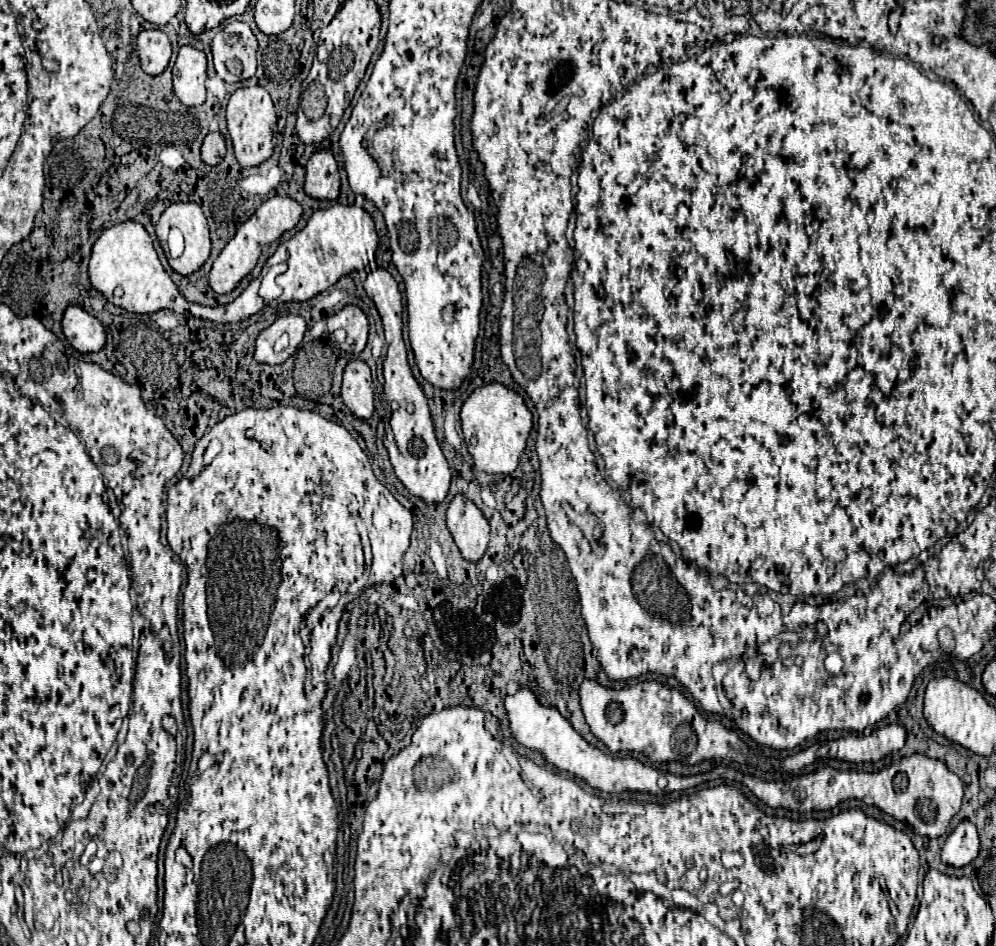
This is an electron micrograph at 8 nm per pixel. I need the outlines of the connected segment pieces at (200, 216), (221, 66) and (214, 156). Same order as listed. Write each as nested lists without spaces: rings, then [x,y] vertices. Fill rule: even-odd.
[[[176,202],[176,204],[168,206],[156,224],[156,236],[160,240],[160,246],[166,252],[170,268],[182,276],[190,276],[196,270],[200,270],[202,264],[210,256],[210,234],[208,234],[206,216],[200,210],[200,206],[196,206],[192,202],[186,202],[186,204]],[[170,226],[180,228],[184,234],[184,242],[186,242],[184,254],[178,260],[172,260],[168,254]]]
[[[246,22],[226,24],[212,42],[214,68],[218,76],[232,84],[252,78],[256,72],[256,50],[258,42]]]
[[[210,132],[202,142],[202,162],[208,166],[216,166],[222,162],[226,154],[226,144],[220,132]]]

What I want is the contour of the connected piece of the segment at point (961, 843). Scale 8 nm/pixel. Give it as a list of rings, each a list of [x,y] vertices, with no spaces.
[[[968,820],[958,824],[958,828],[946,838],[942,846],[942,862],[962,868],[968,866],[980,852],[980,838],[976,826]]]

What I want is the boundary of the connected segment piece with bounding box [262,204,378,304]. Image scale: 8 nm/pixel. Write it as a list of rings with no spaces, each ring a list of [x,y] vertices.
[[[334,204],[326,210],[316,210],[304,230],[300,230],[290,240],[282,242],[278,250],[264,264],[262,276],[274,264],[286,262],[288,270],[284,274],[284,284],[282,284],[284,292],[276,300],[276,304],[304,302],[334,286],[342,276],[354,270],[364,270],[369,265],[368,258],[372,257],[371,254],[375,254],[377,248],[378,236],[370,214],[356,206]]]

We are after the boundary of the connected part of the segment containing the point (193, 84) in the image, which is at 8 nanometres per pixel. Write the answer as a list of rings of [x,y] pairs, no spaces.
[[[182,46],[172,68],[174,94],[186,106],[200,106],[206,100],[206,54],[194,46]]]

